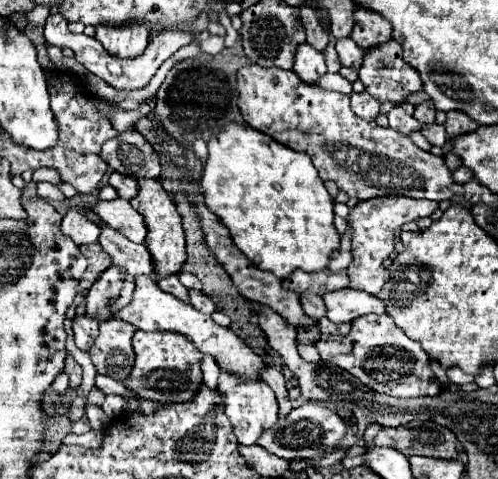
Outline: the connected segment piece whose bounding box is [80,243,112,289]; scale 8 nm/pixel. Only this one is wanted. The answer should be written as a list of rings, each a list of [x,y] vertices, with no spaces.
[[[100,243],[82,245],[80,251],[82,251],[82,255],[88,259],[88,269],[84,271],[84,275],[82,275],[82,279],[80,279],[80,287],[82,287],[82,289],[90,289],[90,285],[98,279],[98,275],[110,267],[112,259],[110,259],[110,255],[100,247]]]

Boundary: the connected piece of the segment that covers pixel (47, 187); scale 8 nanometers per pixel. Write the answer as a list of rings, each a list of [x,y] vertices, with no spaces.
[[[38,183],[38,197],[48,199],[48,201],[66,201],[62,191],[52,183]]]

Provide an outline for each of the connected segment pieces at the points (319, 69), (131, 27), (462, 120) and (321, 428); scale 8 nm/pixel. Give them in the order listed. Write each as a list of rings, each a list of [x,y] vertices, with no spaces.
[[[308,43],[298,47],[296,61],[294,61],[294,73],[308,85],[316,85],[318,79],[326,73],[326,63],[324,55],[310,47]]]
[[[132,21],[124,25],[96,25],[94,37],[104,45],[110,55],[132,59],[146,49],[150,27],[142,21]]]
[[[450,111],[448,117],[446,117],[444,127],[446,127],[448,137],[452,139],[452,137],[460,137],[460,135],[466,135],[466,133],[476,131],[476,129],[478,129],[478,123],[472,121],[472,119],[470,119],[466,113],[462,113],[462,111]]]
[[[304,403],[296,409],[290,411],[290,417],[278,419],[276,425],[266,429],[258,437],[258,445],[270,451],[276,457],[282,457],[286,461],[292,459],[314,459],[318,455],[324,455],[326,451],[332,451],[338,447],[338,441],[346,433],[346,423],[336,415],[336,411],[324,407],[324,405],[314,405],[314,403]]]

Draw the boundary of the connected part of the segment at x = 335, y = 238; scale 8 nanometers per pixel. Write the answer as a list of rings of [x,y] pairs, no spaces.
[[[230,123],[224,131],[210,137],[208,159],[204,163],[200,183],[204,189],[206,207],[220,219],[224,227],[228,227],[234,245],[254,265],[272,271],[278,279],[286,279],[294,269],[326,269],[330,253],[340,245],[340,235],[332,225],[334,201],[318,177],[310,157],[306,153],[292,151],[290,147],[252,127]]]

